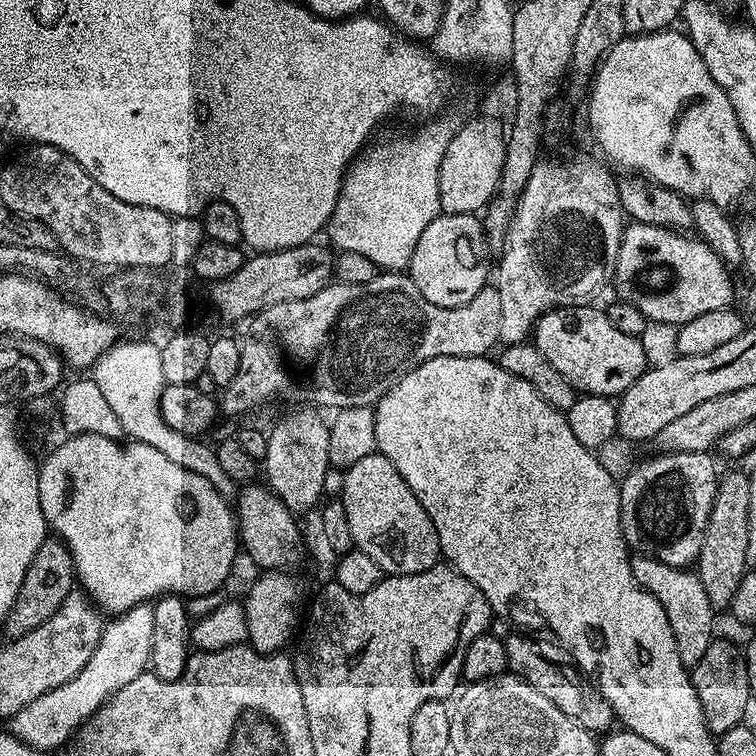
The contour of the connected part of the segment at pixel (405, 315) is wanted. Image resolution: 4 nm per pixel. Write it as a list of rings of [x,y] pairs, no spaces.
[[[400,270],[381,271],[372,281],[362,285],[330,282],[318,290],[318,294],[310,294],[310,298],[278,302],[248,317],[243,325],[244,337],[238,340],[238,374],[234,374],[234,379],[222,389],[218,408],[223,415],[225,412],[228,416],[236,416],[246,411],[255,400],[266,399],[268,391],[276,392],[283,386],[284,367],[292,371],[297,386],[312,395],[311,403],[321,409],[372,408],[410,369],[430,358],[488,356],[491,348],[500,344],[498,329],[501,319],[502,301],[498,299],[495,286],[478,290],[478,294],[462,306],[443,308],[426,302],[418,286],[414,286],[412,277]]]

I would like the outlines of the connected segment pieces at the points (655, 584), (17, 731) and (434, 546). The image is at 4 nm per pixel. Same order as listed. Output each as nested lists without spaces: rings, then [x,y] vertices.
[[[639,554],[632,556],[632,573],[636,585],[644,588],[666,610],[666,618],[670,618],[670,630],[674,630],[674,638],[678,642],[680,657],[685,666],[694,666],[706,654],[706,646],[714,639],[712,632],[712,615],[714,609],[710,598],[706,598],[706,590],[702,590],[702,582],[695,571],[688,568],[666,566],[666,562],[658,562],[649,556]]]
[[[151,603],[131,607],[109,619],[98,646],[82,670],[62,686],[50,690],[50,694],[42,694],[42,698],[34,698],[34,702],[22,706],[22,710],[11,717],[11,734],[35,750],[56,748],[67,739],[69,741],[119,688],[147,671],[152,637]]]
[[[379,451],[371,452],[346,469],[344,488],[338,498],[346,506],[355,551],[370,554],[378,562],[381,573],[418,574],[430,570],[441,559],[438,534],[434,522],[430,522],[430,514],[418,502],[414,490],[406,486],[406,478]]]

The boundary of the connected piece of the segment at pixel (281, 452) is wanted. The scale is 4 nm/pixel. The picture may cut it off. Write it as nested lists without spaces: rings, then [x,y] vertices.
[[[315,407],[296,408],[288,412],[268,432],[268,445],[262,461],[262,468],[268,471],[267,487],[272,489],[277,498],[294,514],[301,514],[307,508],[315,509],[324,496],[324,479],[330,467],[330,434],[329,421],[319,416],[321,413]]]

